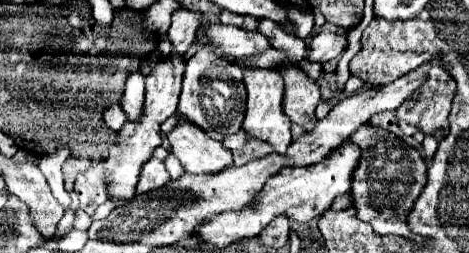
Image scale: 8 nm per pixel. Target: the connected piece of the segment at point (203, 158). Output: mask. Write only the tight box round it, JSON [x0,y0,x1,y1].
[167,119,233,173]

